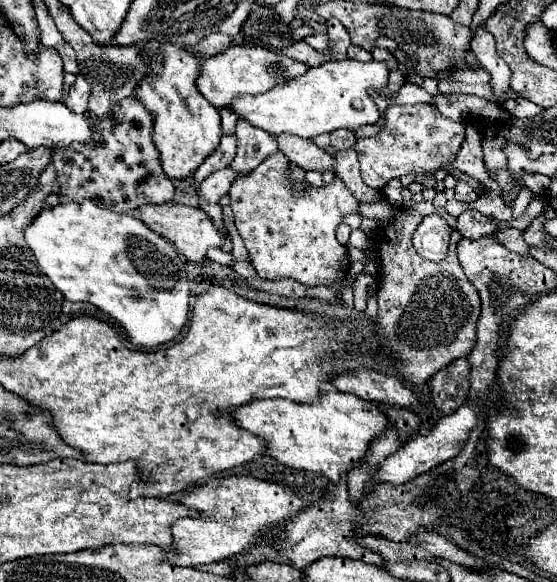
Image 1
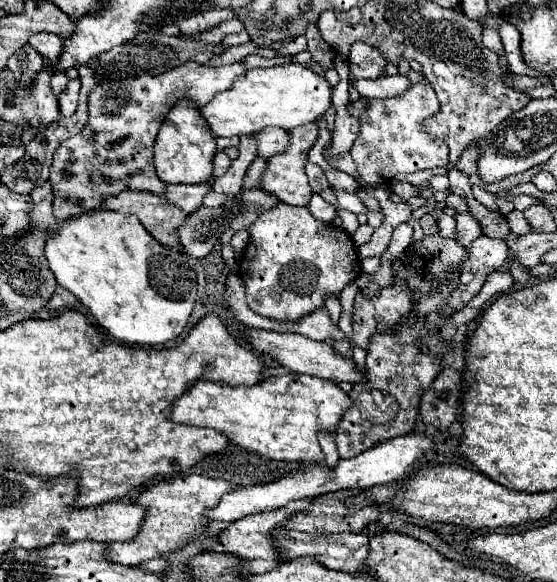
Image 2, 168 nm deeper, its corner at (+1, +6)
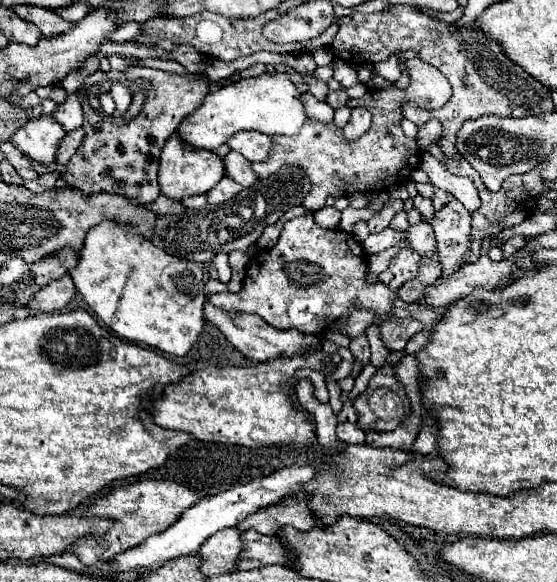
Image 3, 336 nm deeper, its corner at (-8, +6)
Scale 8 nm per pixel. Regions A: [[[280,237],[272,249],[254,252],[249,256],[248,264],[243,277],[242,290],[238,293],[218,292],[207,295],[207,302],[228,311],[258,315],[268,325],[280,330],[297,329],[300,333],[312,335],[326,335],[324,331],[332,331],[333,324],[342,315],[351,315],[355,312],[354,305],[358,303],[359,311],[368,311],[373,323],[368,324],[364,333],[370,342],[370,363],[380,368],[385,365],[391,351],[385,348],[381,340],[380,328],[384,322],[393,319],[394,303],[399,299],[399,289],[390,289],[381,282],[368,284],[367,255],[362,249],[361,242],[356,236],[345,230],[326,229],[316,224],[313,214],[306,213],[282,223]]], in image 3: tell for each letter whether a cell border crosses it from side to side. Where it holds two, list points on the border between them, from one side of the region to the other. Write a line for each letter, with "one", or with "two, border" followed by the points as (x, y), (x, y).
A: one

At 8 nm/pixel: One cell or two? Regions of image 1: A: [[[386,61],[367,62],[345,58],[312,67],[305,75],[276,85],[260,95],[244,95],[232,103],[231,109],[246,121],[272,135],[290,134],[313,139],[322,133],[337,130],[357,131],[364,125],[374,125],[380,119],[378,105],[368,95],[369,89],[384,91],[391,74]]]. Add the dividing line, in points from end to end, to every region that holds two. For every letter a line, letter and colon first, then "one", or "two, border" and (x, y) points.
A: one

